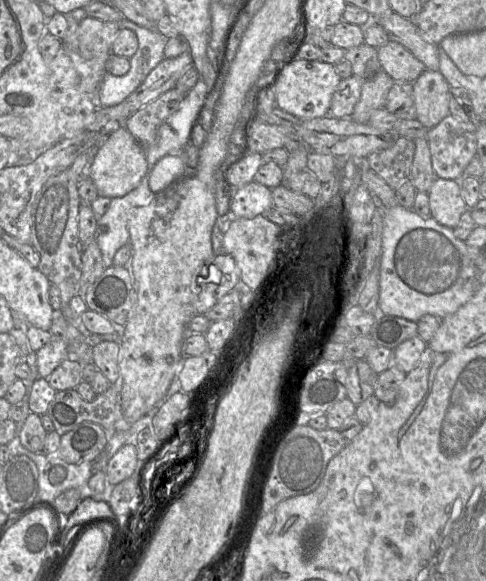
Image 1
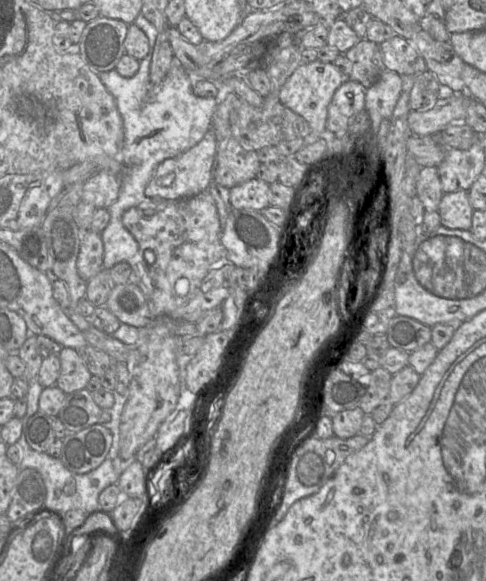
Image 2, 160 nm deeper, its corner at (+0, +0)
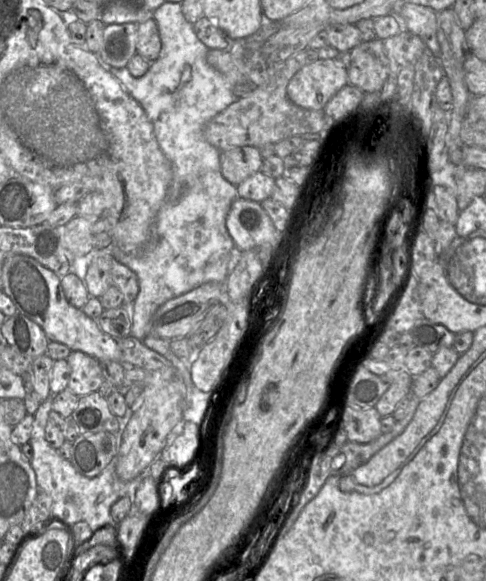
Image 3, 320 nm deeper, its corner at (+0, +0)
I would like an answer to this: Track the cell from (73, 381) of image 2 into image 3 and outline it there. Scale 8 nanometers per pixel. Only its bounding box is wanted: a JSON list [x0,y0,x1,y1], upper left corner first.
[66,351,105,397]

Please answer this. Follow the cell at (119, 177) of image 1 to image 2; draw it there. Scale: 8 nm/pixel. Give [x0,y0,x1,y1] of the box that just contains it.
[82,170,121,209]

